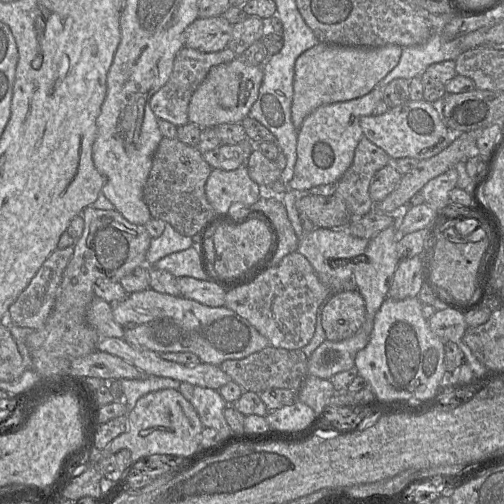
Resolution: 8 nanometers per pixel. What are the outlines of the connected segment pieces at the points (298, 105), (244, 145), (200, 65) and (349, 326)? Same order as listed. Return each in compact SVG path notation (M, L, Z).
M318 43L298 56L294 65L291 121L299 130L303 120L316 108L352 100L369 93L399 62L402 47L342 46Z
M248 138L235 145L221 144L202 154L212 169L231 171L246 165L256 145Z
M183 47L176 54L173 62L171 75L164 86L162 86L150 99L150 108L158 119L166 120L176 127L187 124L188 105L194 91L205 79L207 73L213 66L231 62L237 58L235 53L225 48L218 52L205 53L196 49Z
M358 290L330 296L321 319L326 339L337 342L353 336L362 327L365 317L365 301Z

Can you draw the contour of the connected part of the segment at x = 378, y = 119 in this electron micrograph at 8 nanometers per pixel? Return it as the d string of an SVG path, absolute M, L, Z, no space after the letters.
M408 100L402 105L389 108L383 114L363 116L359 123L363 135L392 159L430 158L445 149L453 141L454 135L443 123L434 105L425 100Z

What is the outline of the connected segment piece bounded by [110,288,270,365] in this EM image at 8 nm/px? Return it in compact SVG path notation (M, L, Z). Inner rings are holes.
M151 288L129 294L124 300L119 301L119 302L113 302L110 305L112 307L112 313L113 313L114 320L116 321L117 324L119 324L123 328L126 340L133 345L140 345L156 353L191 352L197 355L200 361L203 363L220 365L225 360L245 358L251 355L252 353L261 351L262 349L270 345L267 338L261 335L246 319L240 317L234 311L228 309L225 306L209 307L209 306L200 304L194 300L186 299L182 296L171 296L168 294L159 293Z

